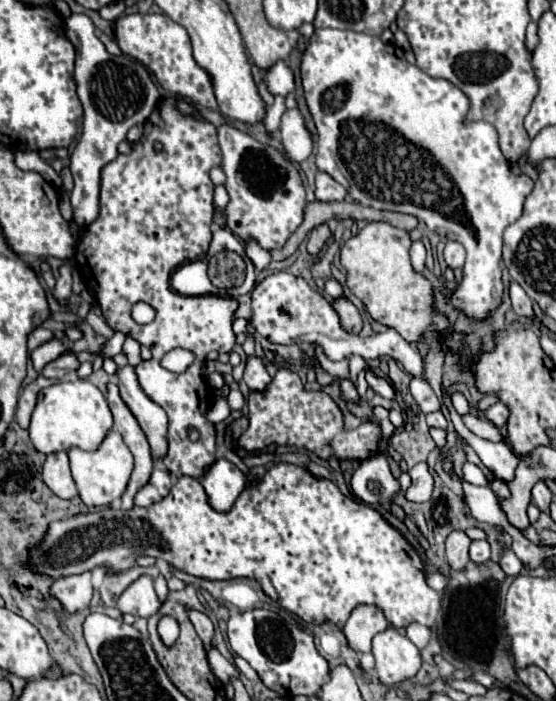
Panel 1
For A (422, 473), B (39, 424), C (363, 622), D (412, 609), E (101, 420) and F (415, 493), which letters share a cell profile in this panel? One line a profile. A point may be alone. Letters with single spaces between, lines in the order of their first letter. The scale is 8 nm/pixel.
A F
B E
C
D

